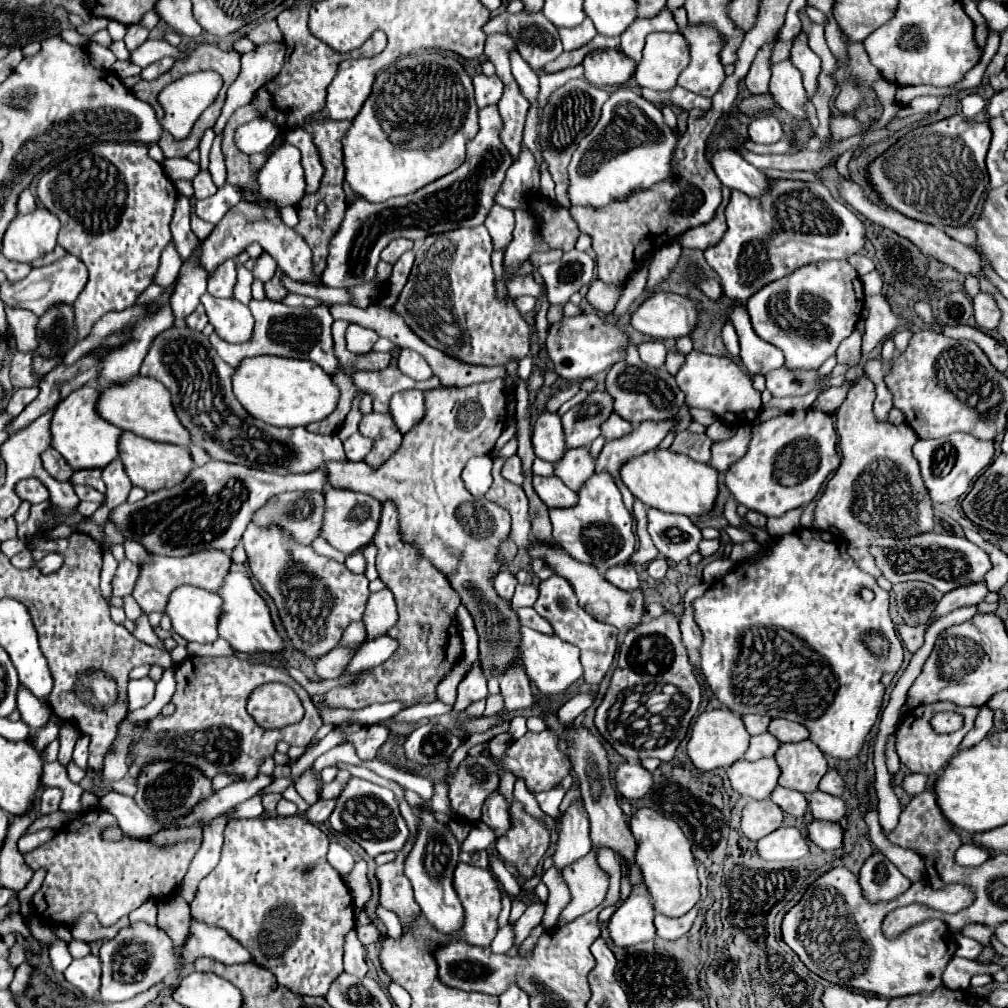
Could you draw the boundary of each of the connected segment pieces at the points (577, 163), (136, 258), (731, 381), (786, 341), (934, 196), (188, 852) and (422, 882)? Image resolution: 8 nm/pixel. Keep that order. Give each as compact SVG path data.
M618 88L606 100L596 128L582 138L572 156L568 168L570 202L578 206L604 206L668 178L676 142L674 130L664 124L662 112L652 102L632 92L632 88Z
M98 142L44 172L38 182L38 198L52 214L58 216L62 224L58 232L58 244L70 254L78 256L90 272L88 284L78 298L78 304L74 306L76 342L80 342L90 334L90 328L94 322L98 322L98 318L108 312L120 312L134 306L138 294L152 284L160 252L172 240L170 222L174 216L178 190L174 182L162 172L162 166L148 156L146 144Z
M692 350L686 356L684 366L676 374L676 382L686 394L688 406L706 408L734 428L740 428L742 424L752 424L762 410L760 392L754 390L752 378L738 364L724 356L708 356L704 352Z
M826 262L826 264L810 264L806 268L800 268L800 272L794 272L794 276L786 276L786 280L776 280L774 284L768 284L750 300L746 302L746 310L752 322L754 332L778 346L786 356L786 368L788 370L818 370L830 356L834 356L838 344L848 338L856 322L860 320L860 312L864 306L864 292L862 282L848 262Z
M958 114L914 128L870 164L868 180L884 204L904 216L928 224L966 226L988 186L984 158L990 136L988 122L964 120Z
M90 810L68 822L52 840L26 854L26 862L32 870L42 866L48 870L42 888L32 898L36 912L48 922L68 924L88 910L98 916L102 926L112 926L148 898L170 896L200 848L200 838L178 846L156 846L146 838L132 838L128 834L124 834L120 842L104 840L100 834L114 826L114 816Z
M420 812L420 830L414 840L414 846L406 858L404 874L412 882L414 898L422 910L422 916L444 936L454 936L464 924L464 908L454 890L454 870L458 864L460 844L446 824L436 822L430 812Z

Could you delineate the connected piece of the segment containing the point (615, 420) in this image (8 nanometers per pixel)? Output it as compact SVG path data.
M612 412L612 414L608 416L608 420L602 422L600 428L602 428L602 436L604 436L606 440L616 440L618 436L624 436L626 432L630 432L632 424L630 424L628 420L622 420L622 416L618 416L616 412Z

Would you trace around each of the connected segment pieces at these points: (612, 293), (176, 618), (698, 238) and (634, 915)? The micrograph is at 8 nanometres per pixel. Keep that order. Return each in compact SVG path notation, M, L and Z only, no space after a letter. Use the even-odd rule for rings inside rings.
M596 278L596 280L590 284L590 290L588 290L586 298L588 298L588 302L590 302L596 310L608 314L608 312L612 312L612 310L616 308L616 304L618 304L624 288L626 288L626 284L624 284L624 286L612 286L612 284L608 286L606 282L602 284L602 280Z
M178 586L170 592L164 614L172 620L172 630L186 642L214 642L218 638L220 596L198 586Z
M724 208L716 212L716 220L706 224L706 226L698 226L692 228L688 232L684 232L684 236L676 238L680 242L682 248L698 248L698 250L706 250L710 246L714 246L726 232L726 218L724 218Z
M630 894L622 906L612 914L608 922L610 938L616 946L630 946L652 940L654 932L654 908L646 894Z

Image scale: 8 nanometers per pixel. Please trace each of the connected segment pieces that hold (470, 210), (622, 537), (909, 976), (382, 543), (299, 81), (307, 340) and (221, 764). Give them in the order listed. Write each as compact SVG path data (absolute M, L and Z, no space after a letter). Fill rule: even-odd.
M494 104L486 106L478 112L478 116L480 116L480 132L476 134L474 140L468 142L466 160L460 168L456 168L454 172L434 180L432 184L412 194L396 196L380 204L368 202L362 196L356 198L356 202L346 210L342 228L330 240L328 266L322 272L322 282L326 286L350 288L350 286L372 282L376 278L380 252L394 238L404 236L410 240L424 240L430 234L484 224L486 216L496 204L494 196L498 194L504 174L510 168L512 160L498 136L502 128L498 106Z
M594 472L576 492L578 502L572 508L550 508L552 536L578 562L594 564L598 570L618 566L634 554L636 538L632 534L632 518L626 510L620 490L610 472Z
M838 866L820 876L806 890L806 896L784 916L782 940L800 956L808 970L832 984L888 1000L908 994L928 994L942 984L942 972L956 952L952 932L940 920L926 920L896 938L886 938L882 922L900 906L914 902L934 904L934 892L926 880L918 880L894 900L868 902L858 878L844 866Z
M386 504L372 542L378 548L376 570L386 588L392 590L400 616L386 632L390 638L398 640L398 650L384 664L360 672L354 684L332 688L324 696L330 706L362 710L376 702L404 702L406 706L430 704L436 700L436 686L462 658L462 640L456 620L456 610L460 606L458 594L450 588L450 584L446 584L442 574L434 572L434 568L426 564L426 560L422 564L414 564L410 548L406 548L406 544L398 540L398 532L394 532L396 526L398 520L394 520L394 504Z
M298 6L298 8L288 8L284 12L280 12L278 26L284 34L284 44L286 44L286 62L284 68L280 70L280 74L269 80L262 88L260 88L253 101L238 109L230 118L224 128L224 138L222 141L222 151L226 154L226 168L228 168L228 182L236 184L236 186L258 186L256 180L252 178L252 170L248 164L248 156L238 152L238 148L234 146L234 130L248 122L254 120L256 116L264 116L273 122L278 122L282 128L282 134L276 138L274 146L278 148L284 142L284 134L288 128L296 128L304 124L304 118L312 112L318 112L318 108L322 108L324 98L326 98L326 88L332 82L338 62L350 58L352 54L378 54L386 48L386 36L376 30L372 34L370 40L366 40L362 44L362 48L350 52L350 54L340 54L334 48L330 48L326 42L318 40L310 30L308 30L308 16L310 10L306 6Z
M250 300L248 308L256 320L254 340L250 344L230 344L230 342L224 342L218 334L210 336L210 344L232 368L236 368L242 358L272 354L272 356L312 360L328 374L334 374L338 370L338 360L332 350L332 334L330 334L330 326L334 318L326 304L320 304L316 308L290 308L274 300Z
M190 656L176 666L176 682L178 686L172 698L172 702L176 704L176 712L168 718L156 716L150 722L148 730L144 732L142 740L136 746L136 762L128 772L132 778L138 776L138 770L146 762L170 758L178 762L188 762L200 768L202 772L206 772L206 776L210 778L214 778L218 772L228 772L228 774L242 774L248 780L258 774L258 766L262 764L262 760L272 756L276 742L284 740L290 746L308 746L310 738L322 726L318 710L314 708L306 690L280 668L252 664L236 656L228 656L228 658ZM268 682L282 682L298 694L306 710L304 718L298 724L266 730L260 728L256 720L248 714L246 704L250 694L258 686Z

